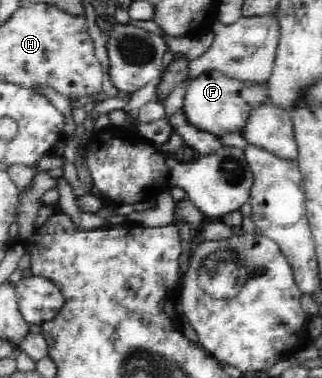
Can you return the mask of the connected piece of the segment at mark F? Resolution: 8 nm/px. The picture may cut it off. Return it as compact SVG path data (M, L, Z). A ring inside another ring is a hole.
M204 70L189 81L181 109L191 126L219 139L229 134L242 134L252 110L268 101L269 88L266 82L246 84L226 76L222 71Z

